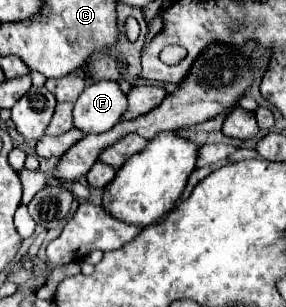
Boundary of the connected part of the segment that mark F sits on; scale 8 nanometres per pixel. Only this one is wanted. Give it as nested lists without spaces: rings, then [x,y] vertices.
[[[116,81],[88,83],[74,103],[74,127],[84,133],[110,131],[128,109],[128,99]]]

